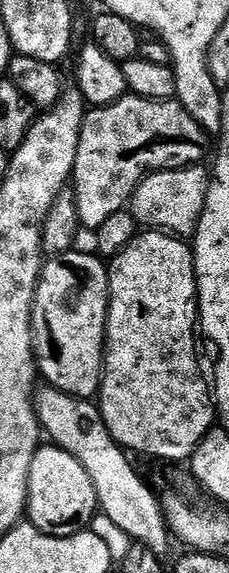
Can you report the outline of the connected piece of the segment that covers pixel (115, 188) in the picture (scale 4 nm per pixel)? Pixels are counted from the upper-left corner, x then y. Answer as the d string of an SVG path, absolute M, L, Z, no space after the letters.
M126 95L115 103L86 112L71 178L72 184L77 184L77 213L81 216L82 226L96 227L107 223L111 215L122 212L132 200L138 184L127 170L132 153L156 141L182 141L185 145L197 145L204 137L207 137L206 130L176 99L156 101Z

